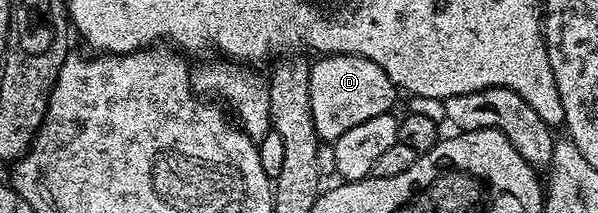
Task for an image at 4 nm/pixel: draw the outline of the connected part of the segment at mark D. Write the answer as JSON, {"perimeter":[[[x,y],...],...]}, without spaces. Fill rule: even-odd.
{"perimeter":[[[326,54],[309,68],[309,88],[311,89],[311,121],[315,123],[318,140],[335,141],[343,137],[347,129],[355,129],[371,117],[388,115],[394,110],[393,102],[399,96],[398,88],[393,86],[391,77],[375,65],[354,55]]]}

